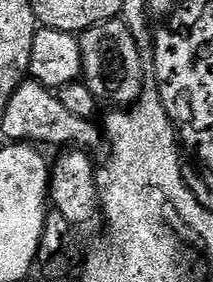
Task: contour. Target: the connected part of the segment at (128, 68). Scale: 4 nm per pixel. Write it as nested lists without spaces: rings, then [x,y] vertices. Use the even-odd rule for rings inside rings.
[[[107,20],[95,27],[87,28],[78,35],[81,54],[81,79],[89,87],[95,99],[119,108],[130,107],[139,100],[145,87],[140,45],[133,38],[125,20]]]

